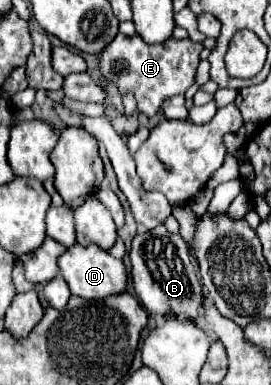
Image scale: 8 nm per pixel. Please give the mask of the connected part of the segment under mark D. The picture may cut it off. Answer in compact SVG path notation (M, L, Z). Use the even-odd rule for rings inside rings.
M75 244L73 248L69 248L61 260L59 260L59 268L61 268L61 276L65 278L65 282L71 288L71 294L81 296L85 300L97 300L97 298L107 298L113 294L121 294L127 288L127 268L121 260L113 258L109 252L89 244L89 246L81 246Z

